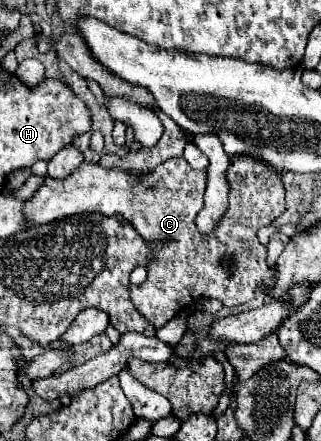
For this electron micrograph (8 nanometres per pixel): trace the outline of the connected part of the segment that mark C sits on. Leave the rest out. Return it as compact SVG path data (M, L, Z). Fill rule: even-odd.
M238 156L230 158L228 182L228 208L210 234L200 234L196 228L196 216L204 206L206 172L192 170L184 158L170 158L142 178L134 178L124 170L104 170L98 164L80 164L66 178L46 176L36 194L24 204L24 218L28 226L34 226L86 212L122 214L152 250L152 262L146 266L148 276L140 286L130 284L130 300L158 330L200 298L216 298L234 308L252 300L258 284L264 292L272 288L274 270L266 266L266 246L260 244L256 232L284 212L282 180L260 160ZM224 254L236 256L232 272L222 266Z

